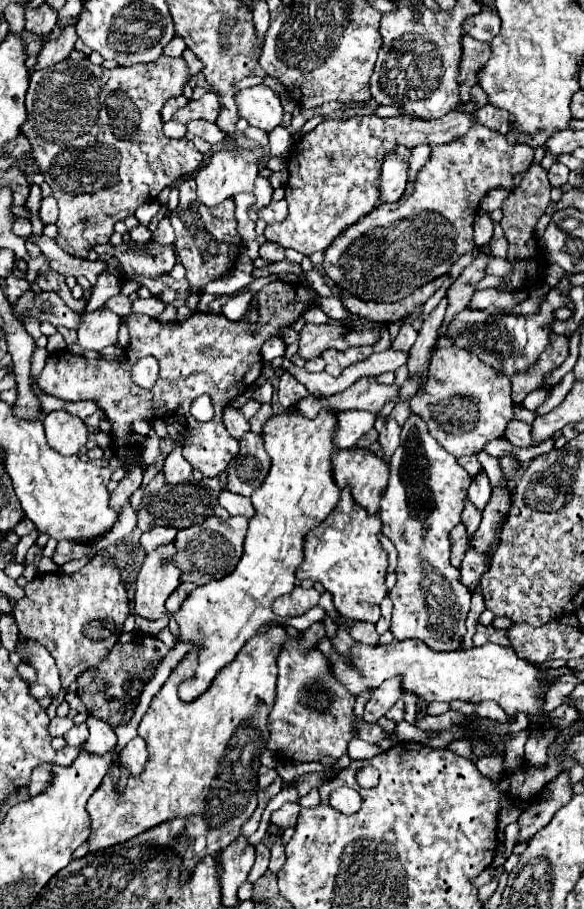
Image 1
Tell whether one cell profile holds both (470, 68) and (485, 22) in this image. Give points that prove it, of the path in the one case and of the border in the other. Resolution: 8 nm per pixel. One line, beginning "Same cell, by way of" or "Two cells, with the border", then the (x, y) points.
Two cells, with the border (466, 33), (469, 36), (476, 38), (477, 40), (490, 43)

